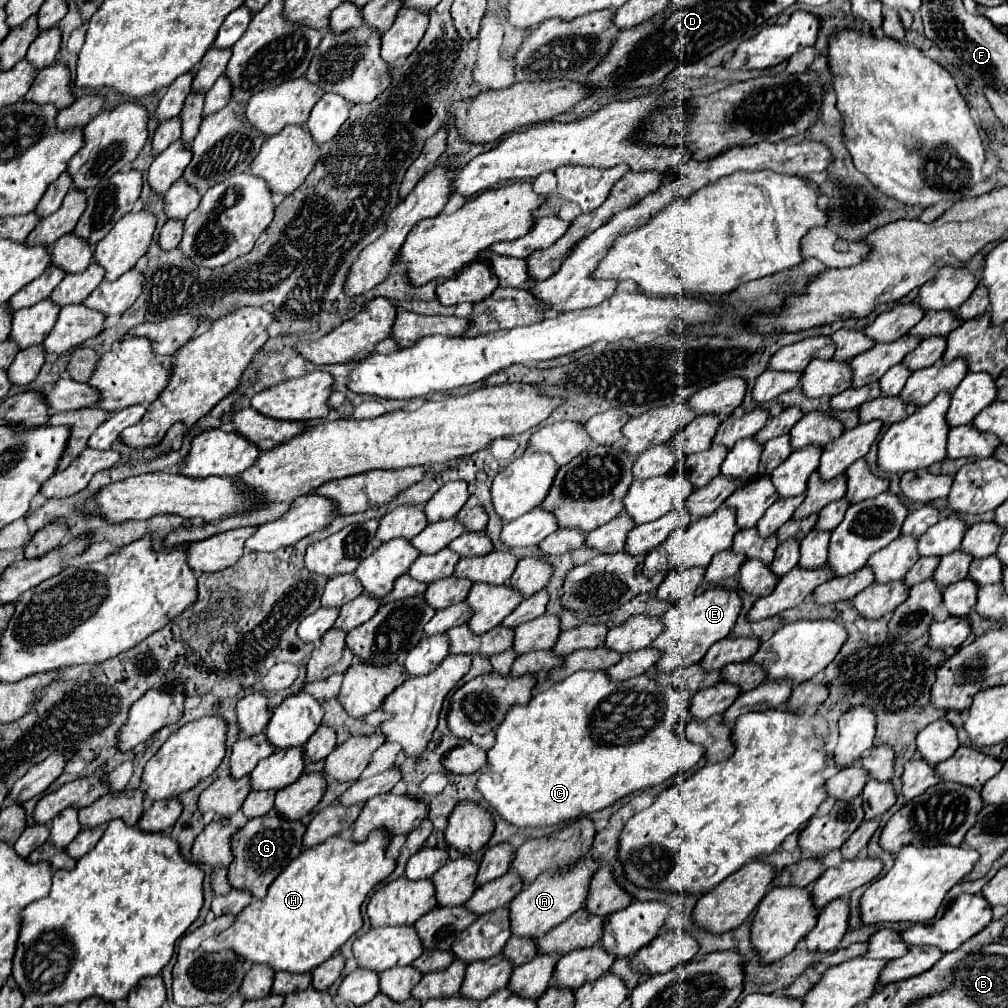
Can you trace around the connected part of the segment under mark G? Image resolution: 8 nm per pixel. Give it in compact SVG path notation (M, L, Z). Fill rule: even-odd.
M275 811L263 817L249 819L239 829L239 835L235 835L235 839L231 841L233 861L229 865L229 879L233 889L249 889L253 891L253 897L263 899L263 895L267 893L271 881L279 875L279 871L283 871L283 867L287 867L287 863L295 859L295 855L299 855L305 829L307 827L301 821L291 821L281 815L277 817Z

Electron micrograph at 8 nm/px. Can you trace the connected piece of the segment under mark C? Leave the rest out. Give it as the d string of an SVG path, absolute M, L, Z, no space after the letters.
M577 671L575 675L571 675L571 677L567 677L559 683L553 683L547 691L541 691L541 693L533 695L527 705L513 705L511 707L505 721L497 729L497 743L487 751L491 771L483 773L479 777L477 787L483 793L483 797L491 803L491 807L495 807L497 813L505 821L509 821L517 827L549 827L549 825L555 825L555 823L561 823L561 821L569 821L569 819L577 819L581 815L595 813L599 809L605 809L605 807L613 805L615 801L619 801L621 797L625 797L633 791L641 791L641 789L663 783L671 775L693 767L703 757L705 749L701 745L687 741L685 737L681 737L675 731L675 727L685 723L687 713L689 713L689 705L691 705L691 695L683 687L663 687L655 679L649 679L647 675L637 675L637 677L631 677L631 679L625 679L625 681L611 681L607 671Z

